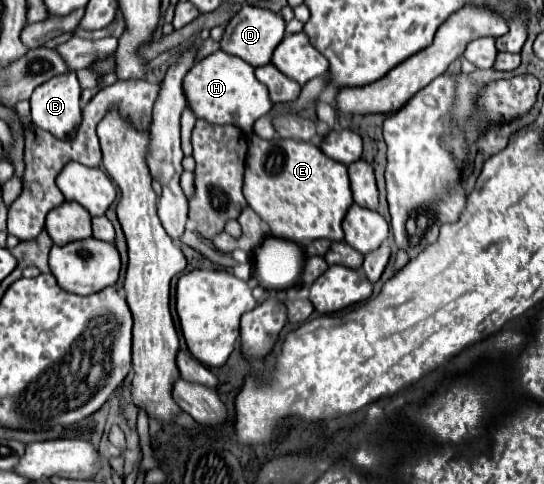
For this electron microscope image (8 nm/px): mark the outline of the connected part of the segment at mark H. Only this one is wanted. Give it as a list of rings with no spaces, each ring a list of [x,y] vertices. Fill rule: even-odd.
[[[216,51],[192,65],[188,77],[184,77],[184,95],[196,119],[212,125],[236,125],[244,133],[250,133],[254,121],[272,109],[268,89],[254,77],[254,67],[224,51]]]

